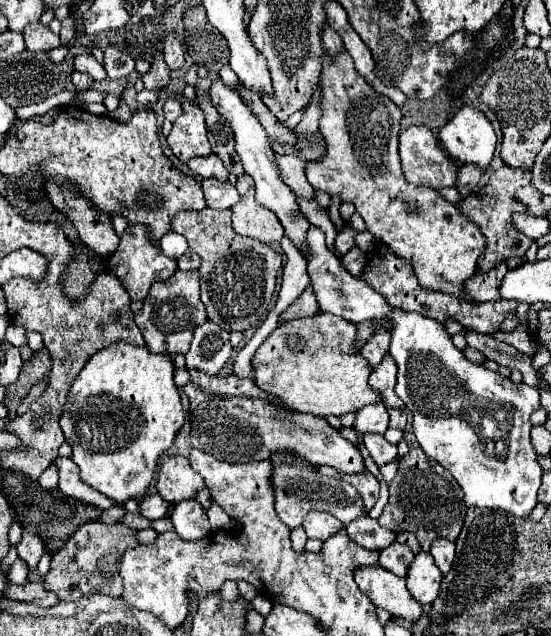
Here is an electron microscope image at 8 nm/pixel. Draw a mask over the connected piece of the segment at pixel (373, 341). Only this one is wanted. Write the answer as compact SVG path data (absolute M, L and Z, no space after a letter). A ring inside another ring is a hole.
M379 329L365 345L361 355L367 359L367 363L371 365L371 369L375 369L375 365L379 365L379 361L383 361L383 357L389 353L389 333L385 329Z

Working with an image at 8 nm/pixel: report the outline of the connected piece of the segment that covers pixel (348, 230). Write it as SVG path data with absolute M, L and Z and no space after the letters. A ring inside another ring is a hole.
M345 227L343 231L337 233L333 247L339 253L339 257L343 257L347 251L351 251L355 247L355 235L357 235L357 231L353 227Z

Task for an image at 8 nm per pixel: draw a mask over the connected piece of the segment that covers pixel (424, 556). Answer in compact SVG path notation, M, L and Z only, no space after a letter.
M419 551L413 559L413 563L409 565L405 579L407 579L409 593L421 605L425 605L425 603L433 603L437 599L443 575L439 573L437 565L433 563L433 557L425 551Z

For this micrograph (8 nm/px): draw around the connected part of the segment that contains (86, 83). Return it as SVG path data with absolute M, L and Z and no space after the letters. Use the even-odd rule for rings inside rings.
M73 71L73 73L71 73L71 83L77 87L77 91L87 91L87 89L91 89L93 79L91 79L91 77L87 77L85 73Z

